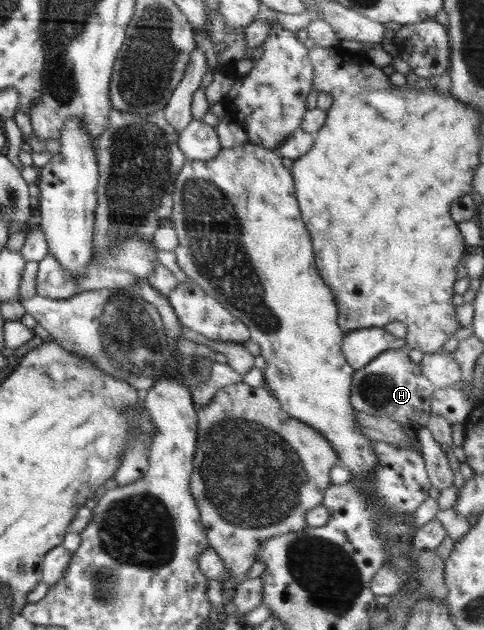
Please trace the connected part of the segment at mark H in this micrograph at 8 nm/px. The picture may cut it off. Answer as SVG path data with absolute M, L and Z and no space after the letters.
M390 349L381 352L381 355L367 364L364 368L357 369L353 376L353 385L351 387L351 405L359 412L367 412L371 416L383 416L393 422L397 422L404 429L416 433L419 429L426 426L426 422L431 414L431 399L434 388L429 380L421 371L420 364L412 362L405 349Z

